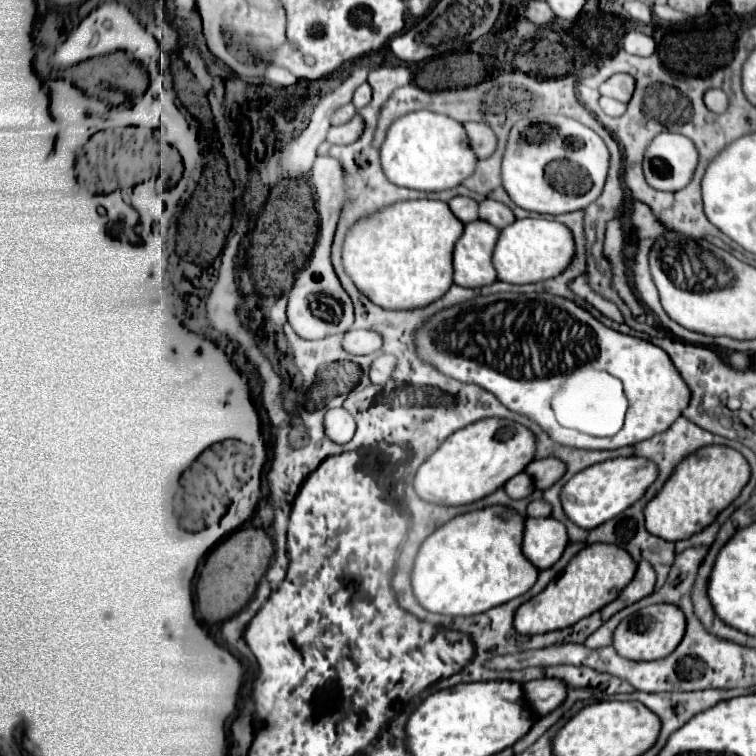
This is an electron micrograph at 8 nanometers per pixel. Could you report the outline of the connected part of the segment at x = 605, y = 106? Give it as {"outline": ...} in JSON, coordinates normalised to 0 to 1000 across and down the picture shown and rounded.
{"outline":[[[794,130],[794,140],[804,153],[820,153],[828,146],[828,138],[823,138],[817,132],[810,132],[810,130]]]}

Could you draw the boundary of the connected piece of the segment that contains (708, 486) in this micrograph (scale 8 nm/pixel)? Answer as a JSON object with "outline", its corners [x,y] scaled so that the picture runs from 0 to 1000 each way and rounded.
{"outline":[[[931,590],[907,603],[902,611],[894,614],[892,624],[854,669],[854,701],[876,714],[892,717],[913,712],[915,706],[926,704],[937,693],[944,690],[947,680],[955,677],[987,643],[992,632],[989,611],[979,598],[963,590]]]}

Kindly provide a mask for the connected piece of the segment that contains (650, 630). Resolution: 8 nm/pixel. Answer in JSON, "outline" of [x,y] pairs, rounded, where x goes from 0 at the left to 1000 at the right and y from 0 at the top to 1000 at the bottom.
{"outline":[[[865,799],[865,802],[849,804],[849,810],[844,810],[839,815],[825,817],[812,833],[810,854],[820,868],[825,868],[831,873],[870,873],[870,870],[878,870],[886,862],[892,862],[892,857],[899,852],[899,847],[905,841],[905,831],[907,831],[907,820],[897,802]]]}

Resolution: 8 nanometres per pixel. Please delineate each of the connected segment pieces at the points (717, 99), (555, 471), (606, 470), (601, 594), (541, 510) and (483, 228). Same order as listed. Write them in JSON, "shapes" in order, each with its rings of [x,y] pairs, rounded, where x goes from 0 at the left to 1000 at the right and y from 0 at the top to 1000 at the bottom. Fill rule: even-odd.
{"shapes":[[[[939,116],[931,122],[931,138],[942,146],[942,148],[958,148],[963,140],[963,130],[952,116]]],[[[717,606],[717,608],[704,608],[696,622],[693,622],[704,635],[706,643],[712,648],[722,648],[728,646],[735,635],[741,635],[749,624],[746,611],[741,611],[738,606]]],[[[841,603],[812,606],[812,608],[802,608],[802,611],[778,616],[770,624],[759,627],[746,640],[746,646],[741,651],[746,680],[762,696],[767,696],[772,701],[783,701],[783,698],[810,688],[820,677],[825,677],[831,669],[836,669],[841,661],[847,661],[849,653],[854,651],[854,646],[868,635],[868,624],[870,622],[860,608],[841,606]]],[[[783,720],[770,725],[746,751],[743,762],[730,767],[712,788],[693,796],[680,815],[680,831],[685,839],[720,839],[743,833],[772,815],[794,807],[804,796],[815,794],[820,780],[836,767],[841,746],[833,733],[812,720]]],[[[704,661],[696,672],[696,683],[706,683],[706,685],[728,683],[728,667],[720,661]]],[[[627,291],[614,299],[614,307],[606,315],[598,336],[601,376],[616,381],[638,381],[656,373],[651,328],[659,307],[659,302],[640,291]]]]}

